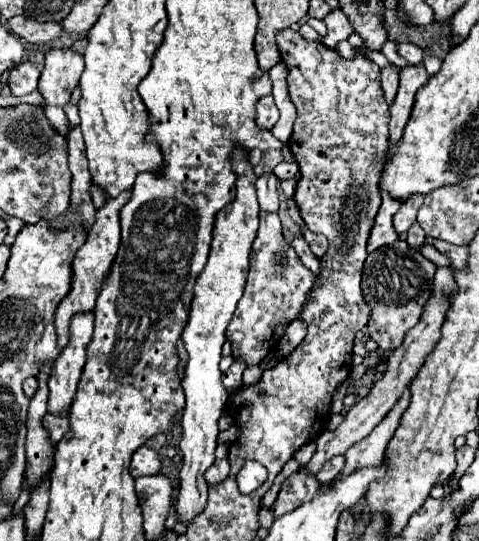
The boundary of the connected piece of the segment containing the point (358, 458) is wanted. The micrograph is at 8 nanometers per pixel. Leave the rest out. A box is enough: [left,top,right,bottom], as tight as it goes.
[338,390,408,478]

